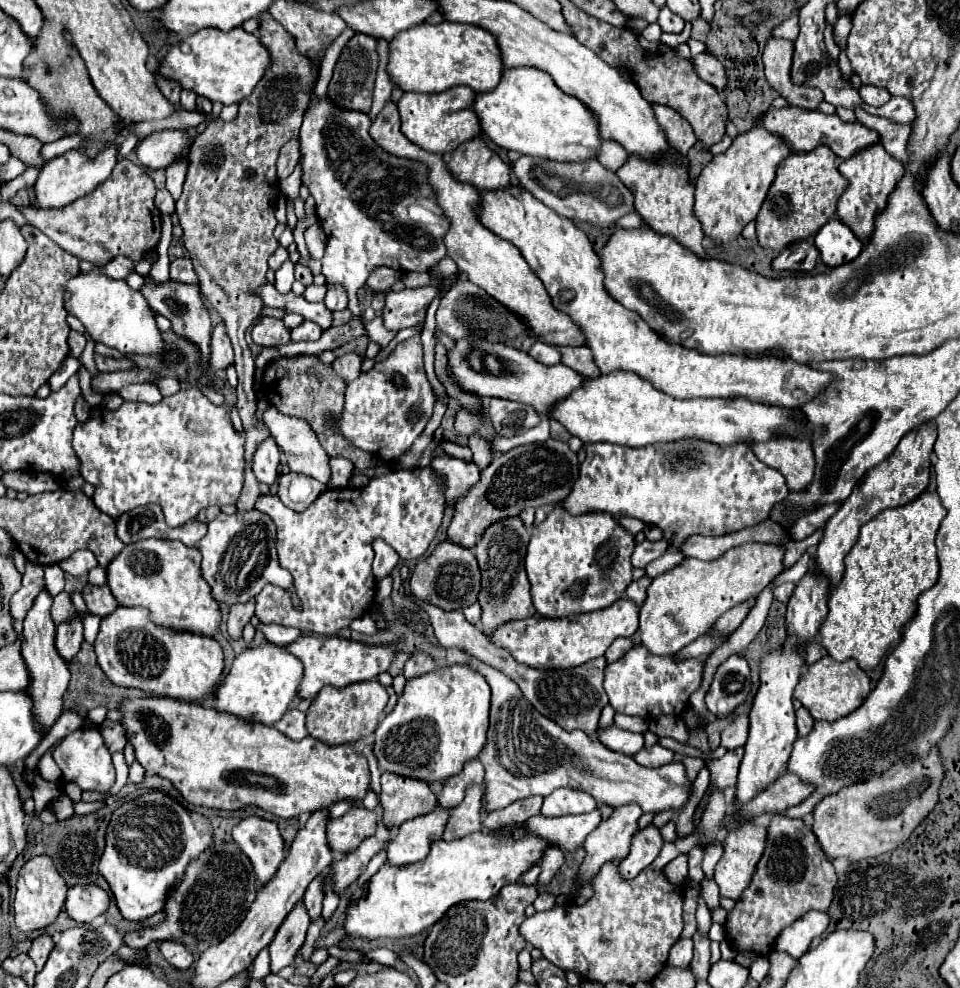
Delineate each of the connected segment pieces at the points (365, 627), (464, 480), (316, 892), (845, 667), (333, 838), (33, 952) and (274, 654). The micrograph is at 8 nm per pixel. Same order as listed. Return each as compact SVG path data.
M369 614L359 617L359 619L355 619L355 621L351 623L350 628L366 635L372 635L377 630L375 622Z
M441 457L431 461L431 467L447 477L447 505L455 503L471 485L479 481L479 467L467 465L463 459Z
M317 875L309 883L309 887L305 891L305 897L303 897L303 903L307 903L307 911L311 913L311 921L315 921L321 915L321 907L323 907L323 883L325 883L323 877L325 875Z
M823 657L819 663L809 665L807 673L801 675L799 685L795 687L795 697L803 703L803 707L809 709L813 719L825 719L833 721L843 715L853 713L857 707L863 705L865 697L869 695L869 677L867 673L859 667L855 659L847 661L835 661L833 657Z
M353 805L343 817L331 819L327 825L327 841L335 853L349 853L357 849L365 837L371 837L377 829L377 811Z
M43 933L43 935L39 935L39 937L33 939L31 949L29 949L29 957L35 961L37 969L43 969L43 965L47 961L49 953L53 951L53 947L55 947L55 943L53 943L51 935L47 935L47 933Z
M263 643L245 649L235 657L231 671L225 675L217 689L217 707L231 715L239 715L249 721L259 721L265 725L277 723L291 707L297 697L299 683L303 679L303 663L291 655L285 647L275 643Z

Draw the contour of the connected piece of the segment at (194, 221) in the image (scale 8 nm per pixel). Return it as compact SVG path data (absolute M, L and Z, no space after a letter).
M269 13L261 15L263 29L259 39L271 49L275 67L259 81L255 93L241 101L239 115L233 121L213 119L207 129L195 137L191 145L187 181L183 195L177 201L177 217L183 227L183 243L193 261L199 277L201 297L219 313L227 327L227 335L235 349L235 367L239 375L237 385L237 407L247 433L247 481L237 501L237 511L253 509L259 499L257 479L251 471L251 457L255 445L269 435L263 423L255 423L253 415L257 409L257 395L253 391L255 359L245 341L245 331L251 327L263 311L263 299L255 293L267 285L267 259L279 247L273 231L277 227L275 205L281 195L277 177L279 149L299 135L303 113L309 103L311 83L315 81L315 67L307 57L295 53L295 41L291 35L271 19Z

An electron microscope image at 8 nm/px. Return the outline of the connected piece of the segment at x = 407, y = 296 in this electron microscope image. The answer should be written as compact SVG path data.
M419 287L419 289L403 289L399 293L389 291L385 307L381 311L383 325L389 331L399 331L403 327L419 325L425 319L427 307L431 299L437 295L435 287Z

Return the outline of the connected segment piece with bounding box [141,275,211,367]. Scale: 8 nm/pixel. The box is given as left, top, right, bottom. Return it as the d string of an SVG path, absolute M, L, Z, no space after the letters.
M151 275L143 277L143 287L141 287L143 297L147 299L147 303L151 305L151 309L155 309L159 315L169 317L173 323L175 333L189 337L201 351L201 359L203 359L203 367L207 367L209 363L209 339L211 339L211 321L209 321L209 311L203 303L203 299L199 297L199 287L197 285L189 285L189 283L179 283L179 281L165 281L165 283L155 283L151 279Z

